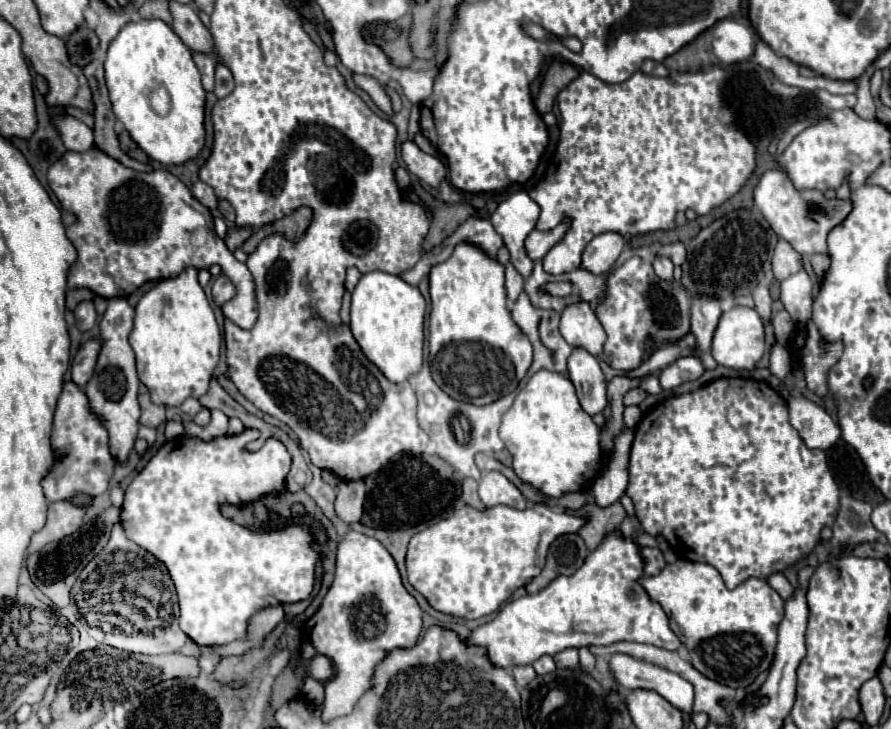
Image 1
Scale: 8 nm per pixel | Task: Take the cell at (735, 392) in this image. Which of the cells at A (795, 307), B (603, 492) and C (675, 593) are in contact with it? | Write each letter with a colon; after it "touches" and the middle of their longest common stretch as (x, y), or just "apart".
A: apart
B: touches (628, 461)
C: touches (721, 574)

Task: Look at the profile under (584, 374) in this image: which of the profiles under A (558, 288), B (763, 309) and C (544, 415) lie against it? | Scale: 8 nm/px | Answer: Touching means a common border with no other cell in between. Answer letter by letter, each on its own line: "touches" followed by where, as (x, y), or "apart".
A: apart
B: apart
C: touches (577, 395)

